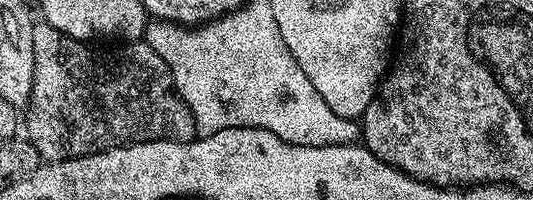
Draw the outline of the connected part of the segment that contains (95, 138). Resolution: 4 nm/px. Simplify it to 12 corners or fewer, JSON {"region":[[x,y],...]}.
{"region":[[33,24],[23,131],[58,163],[197,135],[148,43]]}

